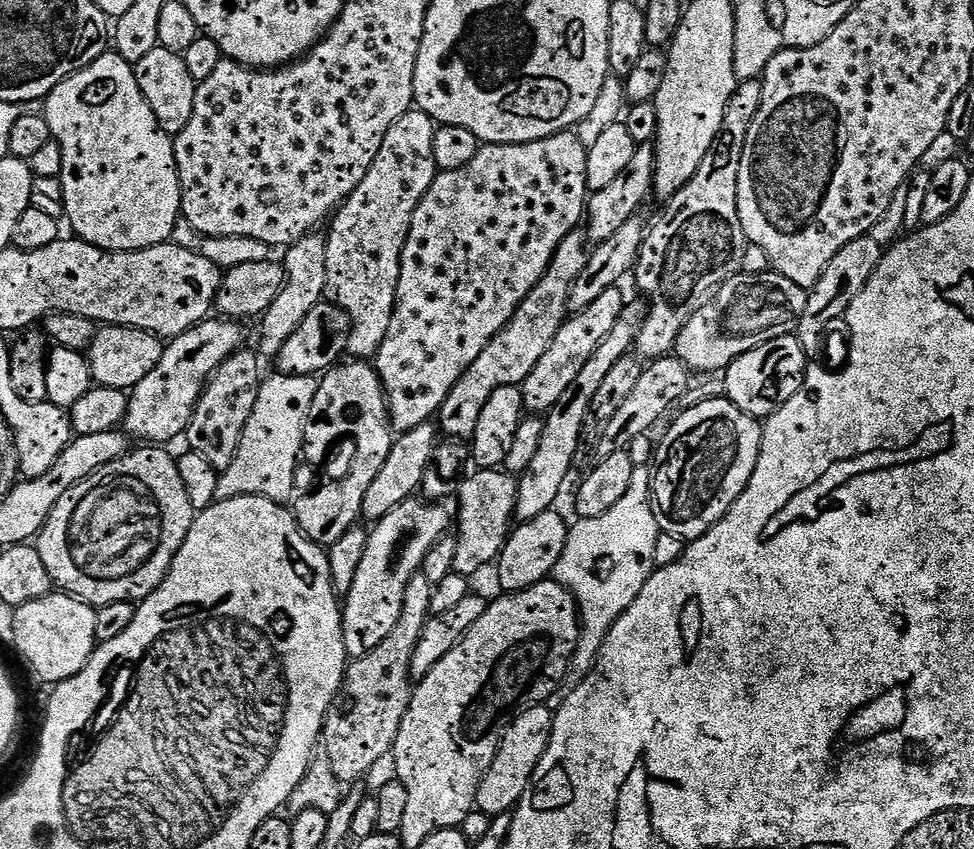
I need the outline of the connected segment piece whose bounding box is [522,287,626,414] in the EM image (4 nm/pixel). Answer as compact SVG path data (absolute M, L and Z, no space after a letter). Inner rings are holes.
M615 287L598 294L598 298L590 302L590 306L586 306L581 312L569 315L558 330L558 334L554 334L554 342L550 342L546 354L538 358L538 366L530 370L522 385L524 407L529 413L547 413L556 405L558 398L562 398L562 394L566 394L566 390L570 390L570 386L575 384L578 374L582 374L582 366L586 366L586 362L594 358L598 346L602 346L606 334L614 330L614 324L622 314L626 297L620 291L619 287Z

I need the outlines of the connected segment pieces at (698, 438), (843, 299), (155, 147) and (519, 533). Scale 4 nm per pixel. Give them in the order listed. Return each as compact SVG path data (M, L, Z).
M721 398L721 400L704 400L701 404L696 404L693 408L686 409L685 412L669 426L668 433L664 436L664 441L658 444L654 452L654 464L657 464L657 468L654 468L652 472L652 495L654 497L655 507L658 509L660 515L661 529L670 534L680 534L686 541L691 542L698 539L702 534L706 534L706 530L710 530L715 526L718 521L728 513L730 506L734 506L734 502L740 497L742 490L746 490L746 486L758 466L761 431L762 424L757 417L746 414L738 405L733 404L732 401L727 398Z
M869 234L842 246L842 250L838 250L838 254L830 258L826 270L822 270L822 278L818 278L818 282L808 292L806 310L800 315L798 335L809 357L816 358L820 352L820 343L824 340L824 331L839 316L841 319L847 313L850 302L858 298L866 282L870 282L874 270L878 270L878 262L884 256L885 249L882 244L880 248L879 242L874 237L875 235Z
M114 50L105 51L103 56L99 56L90 66L78 70L72 76L66 77L64 81L58 82L55 92L46 97L46 115L48 125L52 131L52 139L62 146L62 170L58 177L58 185L64 191L64 212L68 215L68 220L72 223L72 228L79 239L87 244L98 246L103 252L137 252L153 248L159 244L167 244L172 239L172 231L177 220L181 219L180 210L180 175L176 169L176 146L173 137L160 128L158 118L154 118L154 110L146 102L142 90L138 86L138 78L133 65L128 64Z
M559 511L543 512L538 518L530 518L517 523L508 536L506 546L500 552L500 558L494 571L500 579L500 584L505 593L521 592L538 582L549 579L558 566L558 558L566 550L569 521L564 521L559 516Z

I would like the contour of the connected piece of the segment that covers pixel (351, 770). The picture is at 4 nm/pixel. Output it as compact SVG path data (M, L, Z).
M423 574L410 578L410 586L406 588L406 598L402 604L398 626L394 626L394 630L390 630L390 635L382 642L378 642L374 650L370 650L364 656L355 657L348 665L348 671L344 674L344 685L340 688L340 695L337 696L335 705L328 711L328 717L324 719L322 733L322 748L328 752L334 774L344 786L352 786L349 784L362 779L383 756L387 757L398 738L402 718L412 701L414 650L418 646L418 638L422 638L422 628L426 626L429 616L432 615L433 587L430 578L426 578Z

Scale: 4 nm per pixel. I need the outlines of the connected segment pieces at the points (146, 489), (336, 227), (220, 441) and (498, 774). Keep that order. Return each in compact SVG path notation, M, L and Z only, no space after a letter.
M140 446L137 452L136 449L129 451L127 456L102 466L58 498L58 506L50 510L34 546L38 554L42 554L42 563L50 570L52 583L59 591L77 596L97 609L110 602L139 602L158 590L182 542L186 542L186 534L190 534L197 513L182 484L177 457L164 450L160 446Z
M409 110L406 114L402 114L402 118L398 118L398 122L394 122L394 126L390 126L390 130L386 130L386 138L382 138L382 146L378 150L378 154L374 158L374 162L370 166L370 170L366 174L366 178L362 178L362 182L355 190L348 195L348 199L336 209L331 217L330 225L332 229L326 232L328 245L326 246L326 293L327 299L331 303L336 304L339 308L343 308L348 313L348 317L352 320L352 333L348 339L347 355L352 358L372 358L380 351L382 342L388 336L390 330L390 322L392 315L396 309L396 291L398 290L398 278L400 277L400 255L406 246L406 238L410 234L410 226L414 218L414 210L418 210L418 206L422 202L422 198L426 194L426 190L430 190L430 186L436 181L438 169L436 166L436 155L434 154L434 134L438 125L430 114L419 110Z
M241 350L234 353L209 380L200 395L199 402L192 415L192 421L186 433L187 447L193 452L202 454L216 471L222 473L234 462L234 454L238 454L238 446L242 442L242 434L246 430L246 422L250 414L254 414L254 402L258 402L258 394L262 383L260 376L261 357L255 351Z
M529 706L512 721L500 743L498 754L486 770L476 795L476 808L485 812L487 816L497 816L503 812L512 812L520 803L522 794L527 790L532 781L534 770L546 754L546 746L550 742L552 733L553 709L547 706Z

